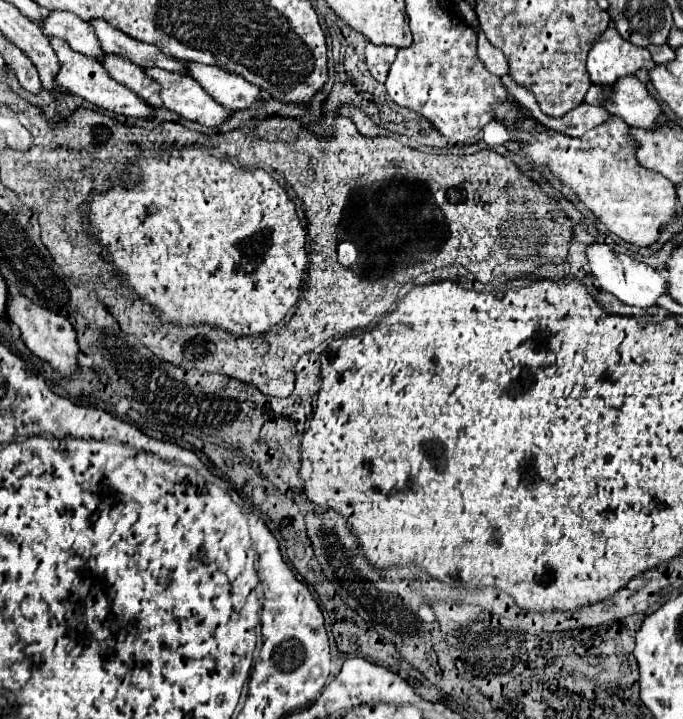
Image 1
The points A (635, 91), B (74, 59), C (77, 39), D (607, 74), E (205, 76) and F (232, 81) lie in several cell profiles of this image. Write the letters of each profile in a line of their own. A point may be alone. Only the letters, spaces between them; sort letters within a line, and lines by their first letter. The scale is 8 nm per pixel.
A
B
C
D
E F

